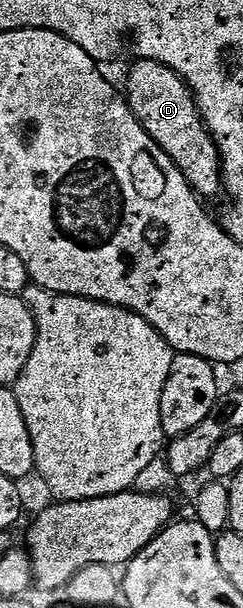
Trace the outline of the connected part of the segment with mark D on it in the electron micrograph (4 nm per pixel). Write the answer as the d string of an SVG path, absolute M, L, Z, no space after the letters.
M137 59L132 63L134 65L129 69L125 89L123 85L123 96L135 119L139 119L147 135L151 135L151 139L155 139L155 143L159 143L163 152L173 160L175 167L179 167L179 171L198 197L220 198L223 193L221 156L201 112L197 110L197 101L187 83L178 73L171 71L171 67L158 61Z

